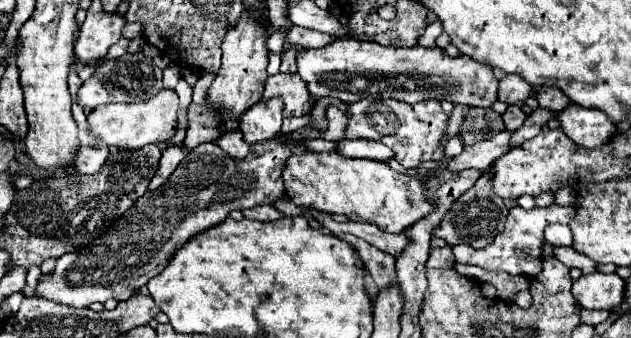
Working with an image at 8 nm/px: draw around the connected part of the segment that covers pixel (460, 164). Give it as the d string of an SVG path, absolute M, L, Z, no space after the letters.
M502 131L498 135L494 135L492 139L486 141L476 141L474 145L464 147L464 151L452 159L448 159L448 163L442 169L452 169L452 171L464 171L464 169L480 169L484 171L492 161L496 161L496 157L502 157L504 153L508 153L510 147L510 133Z

